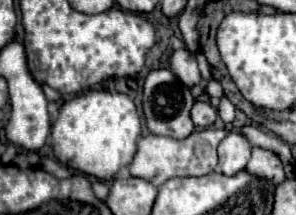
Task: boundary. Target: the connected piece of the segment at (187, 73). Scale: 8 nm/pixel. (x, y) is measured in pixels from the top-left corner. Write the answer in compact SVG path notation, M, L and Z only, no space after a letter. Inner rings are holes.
M174 50L174 54L170 56L170 70L176 72L176 78L192 88L196 84L202 84L202 78L200 78L200 70L198 70L198 64L196 64L196 58L194 54L190 54L188 50Z

